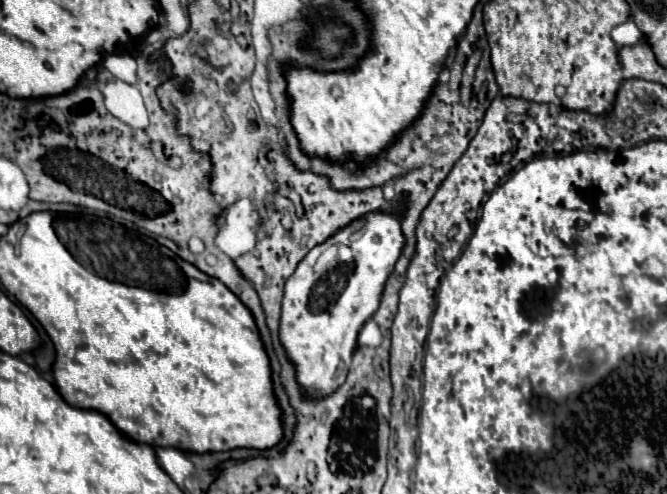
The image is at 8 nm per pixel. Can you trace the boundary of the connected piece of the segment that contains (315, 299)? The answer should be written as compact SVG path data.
M400 210L368 212L314 246L286 280L280 340L296 366L298 384L308 394L328 396L344 384L356 350L358 332L378 310L386 280L404 244Z

